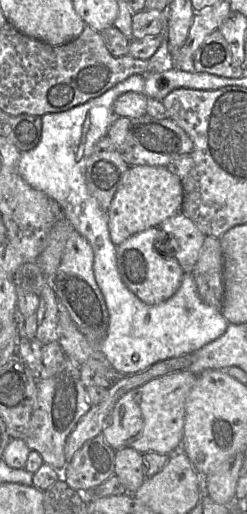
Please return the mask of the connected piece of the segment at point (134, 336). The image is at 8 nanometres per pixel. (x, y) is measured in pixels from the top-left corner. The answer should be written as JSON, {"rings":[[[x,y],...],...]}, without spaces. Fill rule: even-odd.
{"rings":[[[132,75],[118,83],[104,94],[88,102],[78,105],[64,112],[48,113],[41,117],[42,132],[37,146],[21,153],[18,164],[18,173],[32,188],[37,189],[55,200],[61,207],[63,216],[73,228],[90,244],[94,253],[93,272],[95,280],[105,300],[109,327],[106,338],[101,344],[101,351],[113,366],[124,375],[141,372],[157,362],[193,354],[206,344],[216,340],[224,334],[228,322],[222,310],[205,304],[198,295],[194,277],[191,273],[184,273],[182,283],[176,293],[164,302],[157,305],[148,305],[136,297],[123,283],[117,268],[116,246],[112,243],[108,228],[107,212],[104,212],[98,201],[90,195],[86,186],[86,165],[95,145],[101,138],[107,136],[112,123],[117,118],[113,110],[116,99],[126,93],[143,93],[145,75]]]}

